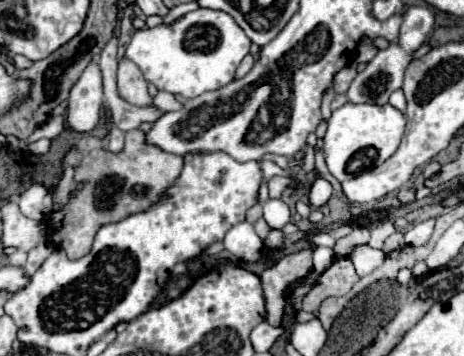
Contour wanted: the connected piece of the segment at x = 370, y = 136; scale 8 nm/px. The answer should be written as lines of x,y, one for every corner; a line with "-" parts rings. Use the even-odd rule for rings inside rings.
346,103
344,107
332,111
332,117
328,119
328,131
324,135
324,161
328,171
338,181
346,181
350,177
362,175
382,165
398,149
400,139
404,135
404,125
406,125
404,115
392,105
378,107
378,105
366,105
366,103
362,105
-
366,149
376,149
376,157
374,159
368,157
366,161
362,161
358,155

